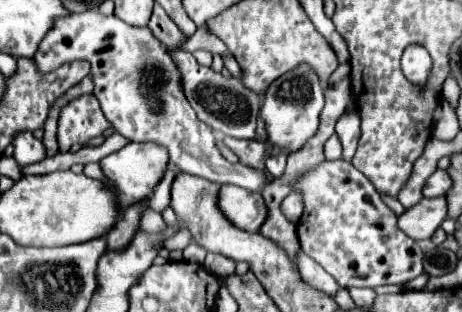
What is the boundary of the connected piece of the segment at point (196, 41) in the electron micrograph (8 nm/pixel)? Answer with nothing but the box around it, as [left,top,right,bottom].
[184,25,224,53]

